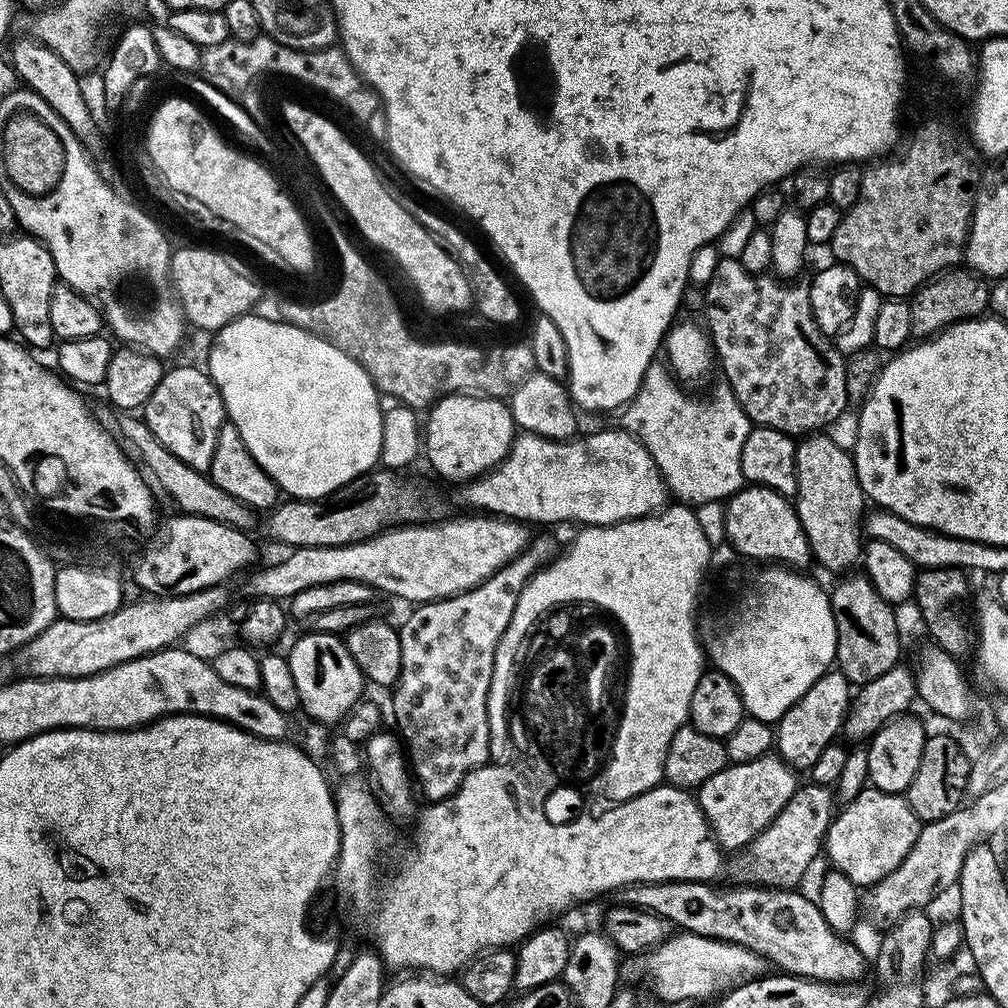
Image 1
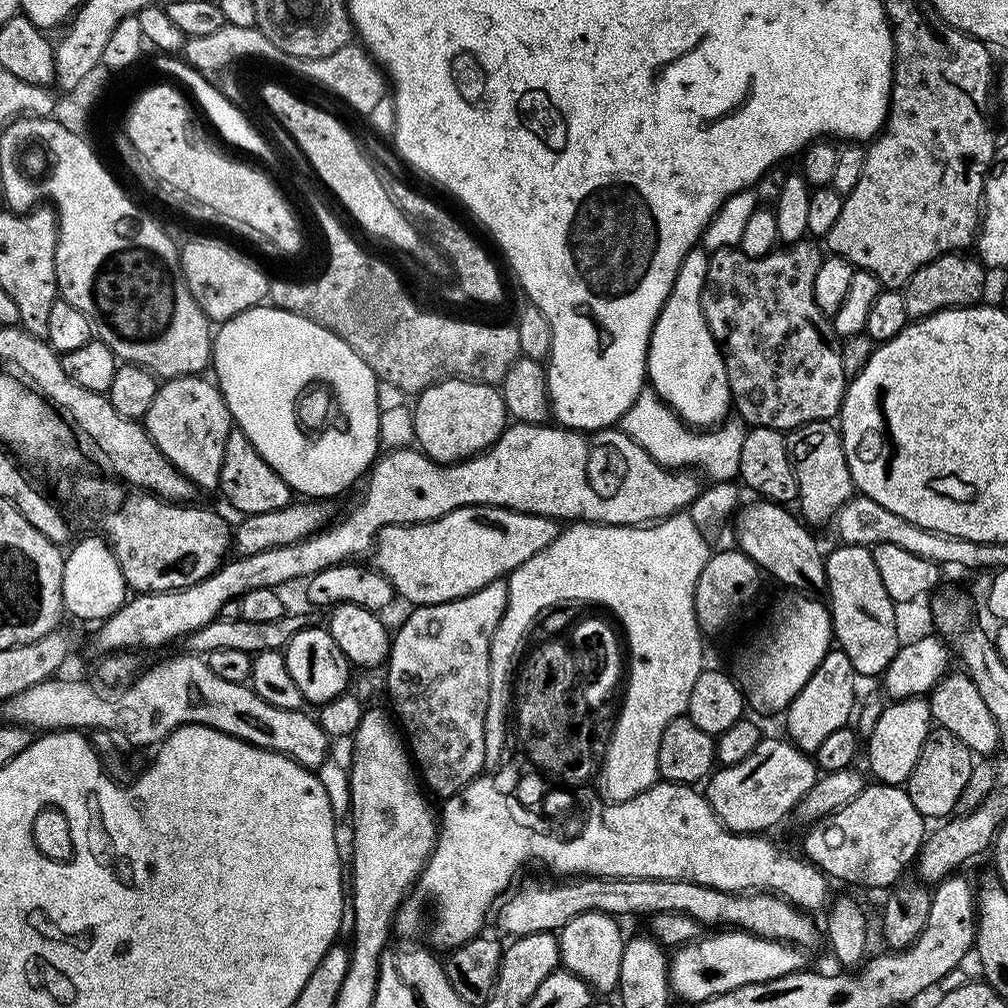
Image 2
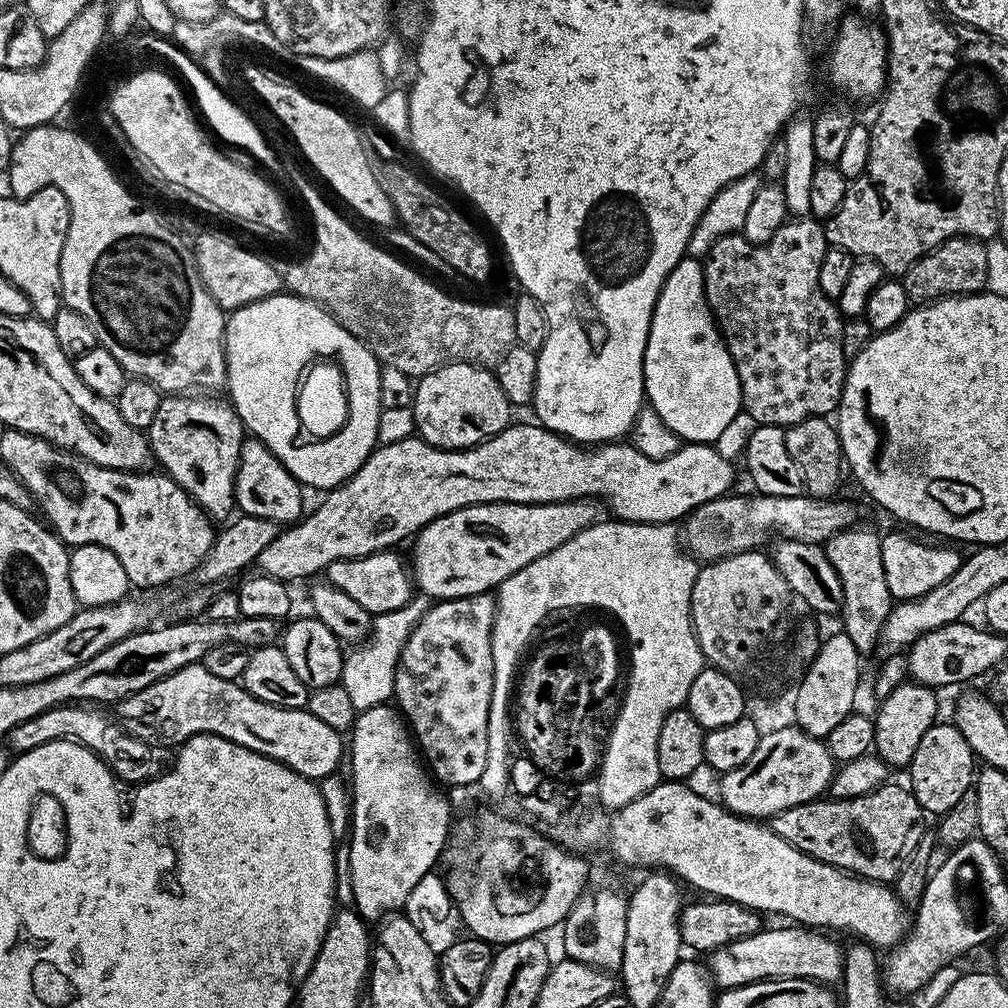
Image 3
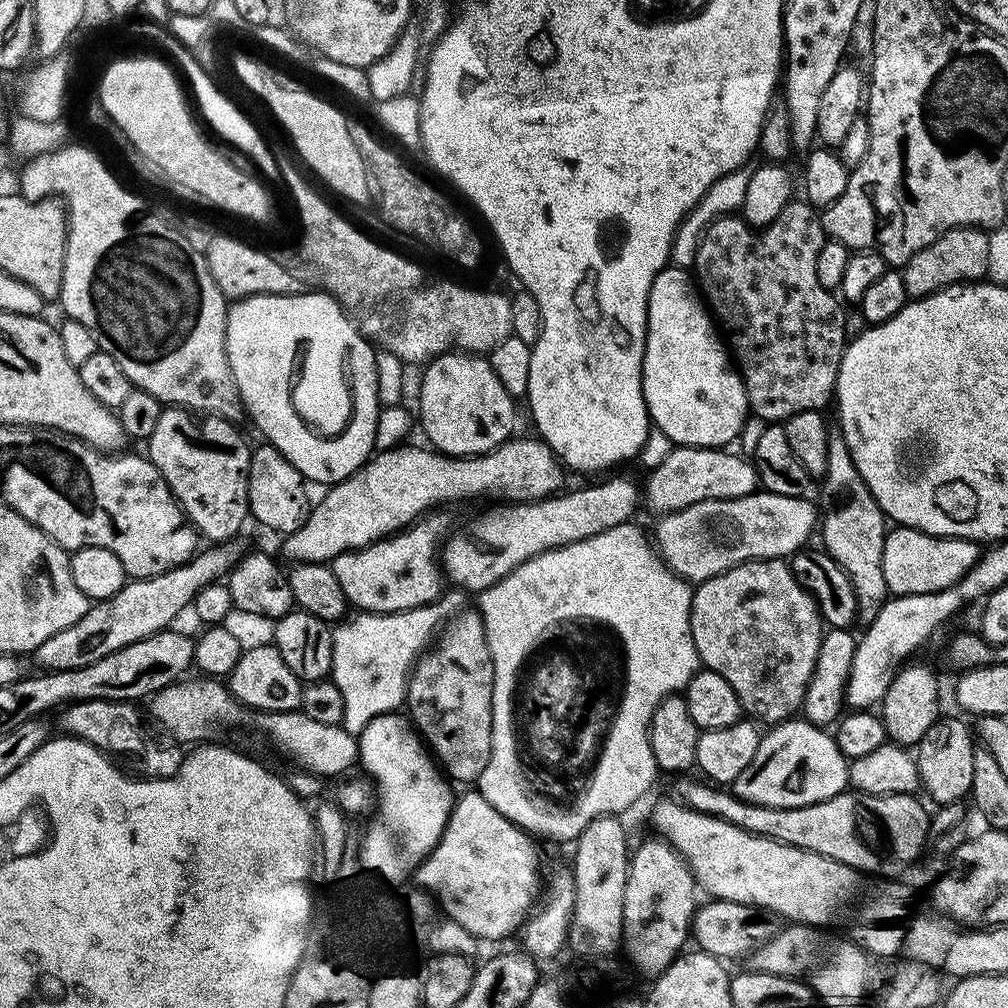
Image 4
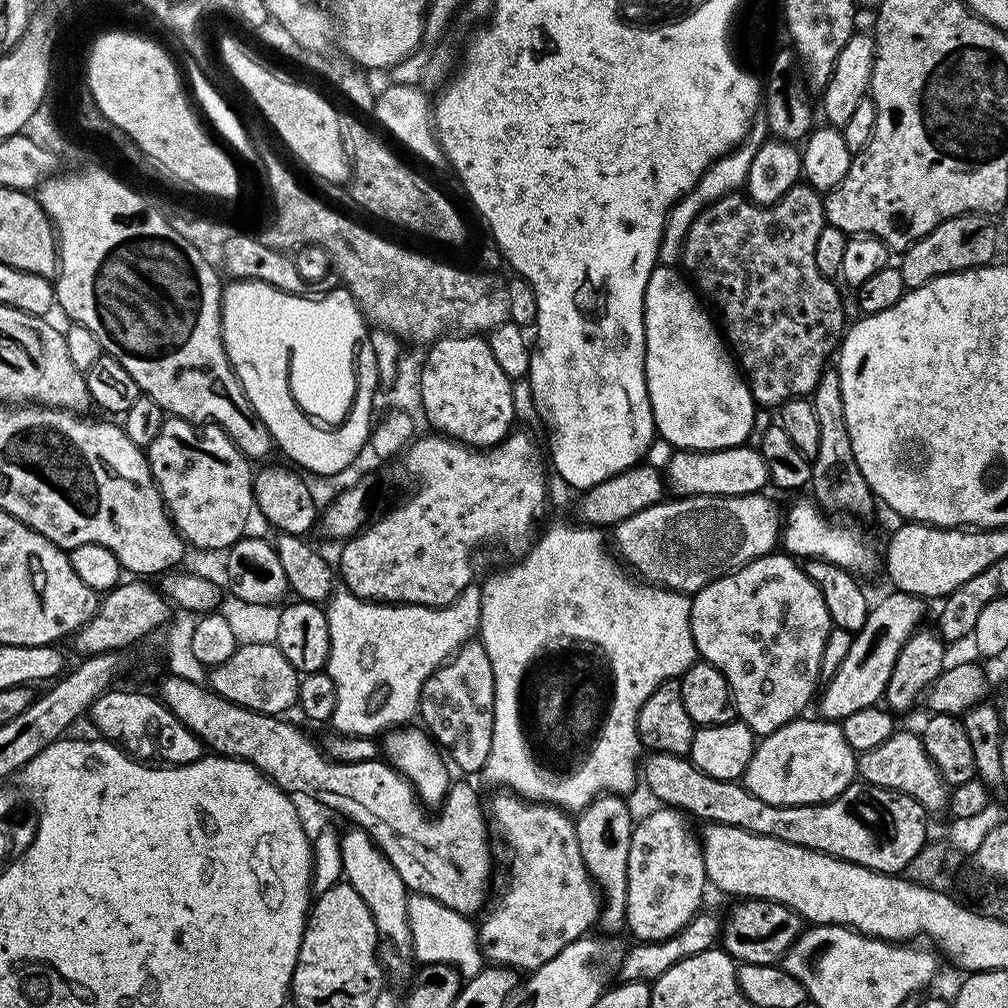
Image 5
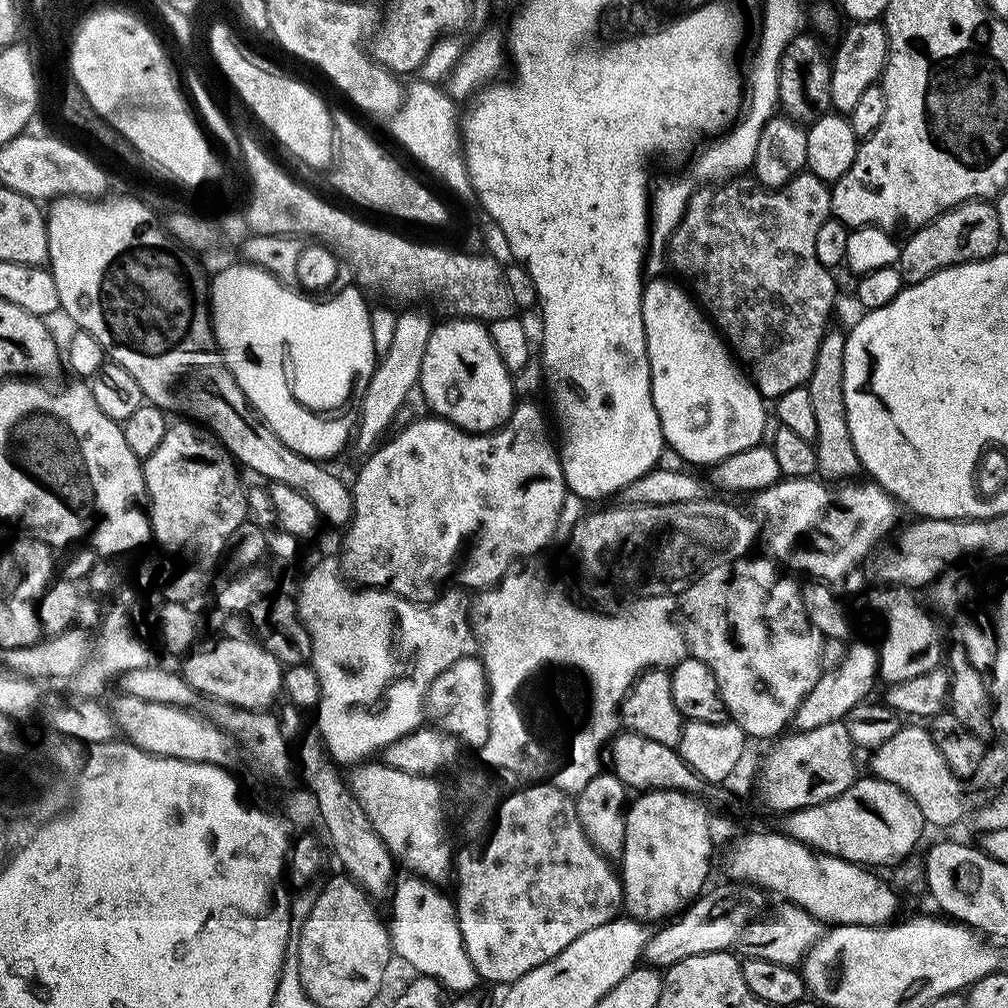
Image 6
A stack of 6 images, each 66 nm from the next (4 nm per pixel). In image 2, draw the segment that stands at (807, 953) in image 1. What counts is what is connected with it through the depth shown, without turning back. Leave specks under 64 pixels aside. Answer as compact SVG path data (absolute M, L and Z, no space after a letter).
M585 876L568 878L560 883L564 884L552 884L549 888L538 889L537 892L509 895L499 905L500 913L498 913L499 908L495 913L497 926L502 931L509 932L509 937L515 938L529 936L535 932L555 933L578 914L587 912L605 912L608 916L617 918L625 918L624 916L630 915L631 912L636 916L672 912L692 917L705 927L732 927L770 940L783 940L802 948L807 948L806 946L814 943L818 938L818 928L809 917L811 915L775 893L728 893L689 880L630 877L604 879L600 876Z

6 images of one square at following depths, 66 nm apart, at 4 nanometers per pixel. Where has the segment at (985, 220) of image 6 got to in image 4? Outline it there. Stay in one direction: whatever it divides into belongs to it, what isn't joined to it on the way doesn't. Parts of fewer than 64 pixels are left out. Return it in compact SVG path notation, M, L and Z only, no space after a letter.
M970 225L946 230L930 246L918 250L902 265L900 276L905 284L905 294L908 298L929 296L940 288L949 288L951 284L971 284L980 282L987 277L987 262L989 261L989 233L983 228L972 228Z

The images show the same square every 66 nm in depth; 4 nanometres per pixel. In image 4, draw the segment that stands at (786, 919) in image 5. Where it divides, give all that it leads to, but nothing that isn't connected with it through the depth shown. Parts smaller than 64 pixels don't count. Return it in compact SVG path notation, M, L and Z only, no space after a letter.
M715 898L707 902L709 904L701 903L697 907L696 913L692 916L690 932L694 937L694 944L696 940L695 947L699 951L718 956L721 961L729 962L728 960L734 959L735 956L741 956L741 958L751 956L782 927L777 913L770 912L767 908L758 908L746 902L730 902Z

